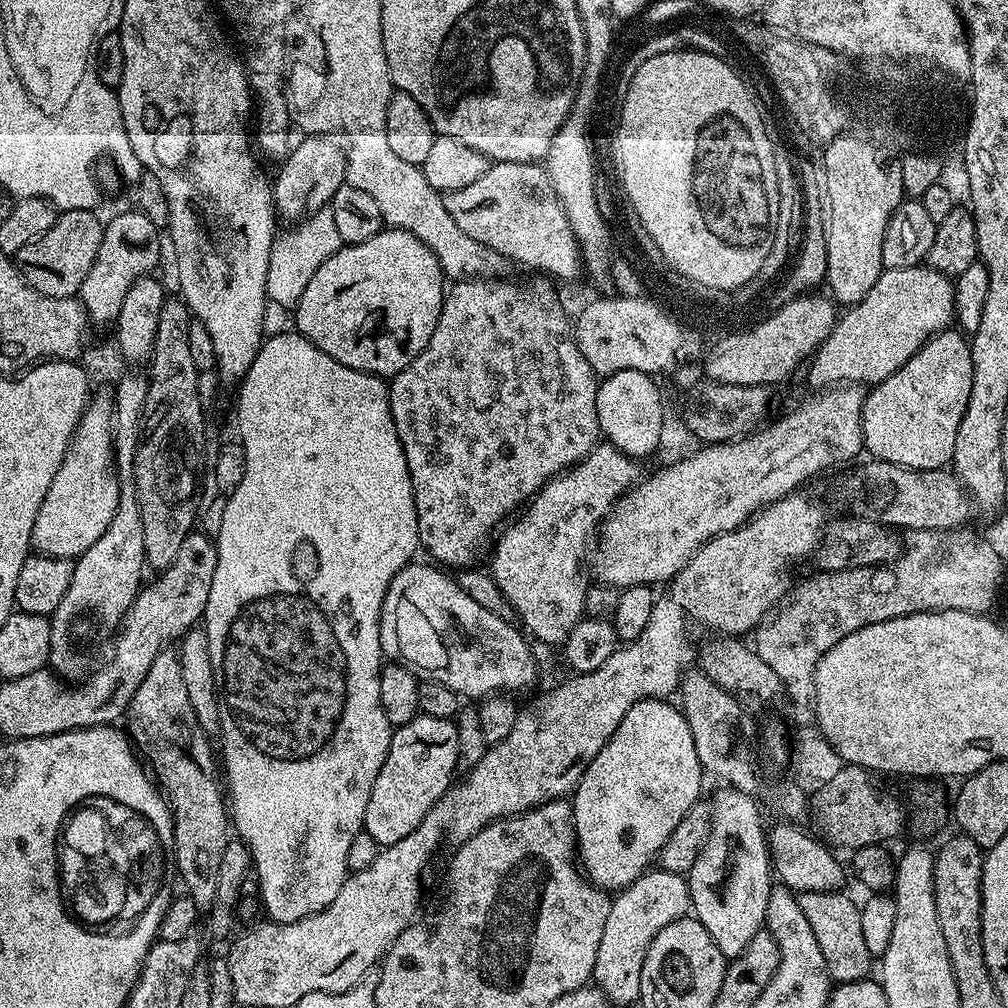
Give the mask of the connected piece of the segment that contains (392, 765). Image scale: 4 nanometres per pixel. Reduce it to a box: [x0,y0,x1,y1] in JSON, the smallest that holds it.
[363,714,458,846]

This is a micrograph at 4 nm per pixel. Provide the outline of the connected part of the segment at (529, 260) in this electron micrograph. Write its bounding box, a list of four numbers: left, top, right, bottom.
[444,160,582,282]

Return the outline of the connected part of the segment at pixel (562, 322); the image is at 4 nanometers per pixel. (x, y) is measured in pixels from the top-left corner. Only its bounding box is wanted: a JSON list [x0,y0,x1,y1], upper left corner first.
[388,278,602,570]

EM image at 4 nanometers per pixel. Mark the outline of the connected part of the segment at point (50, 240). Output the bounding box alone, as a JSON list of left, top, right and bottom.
[14,210,104,298]

